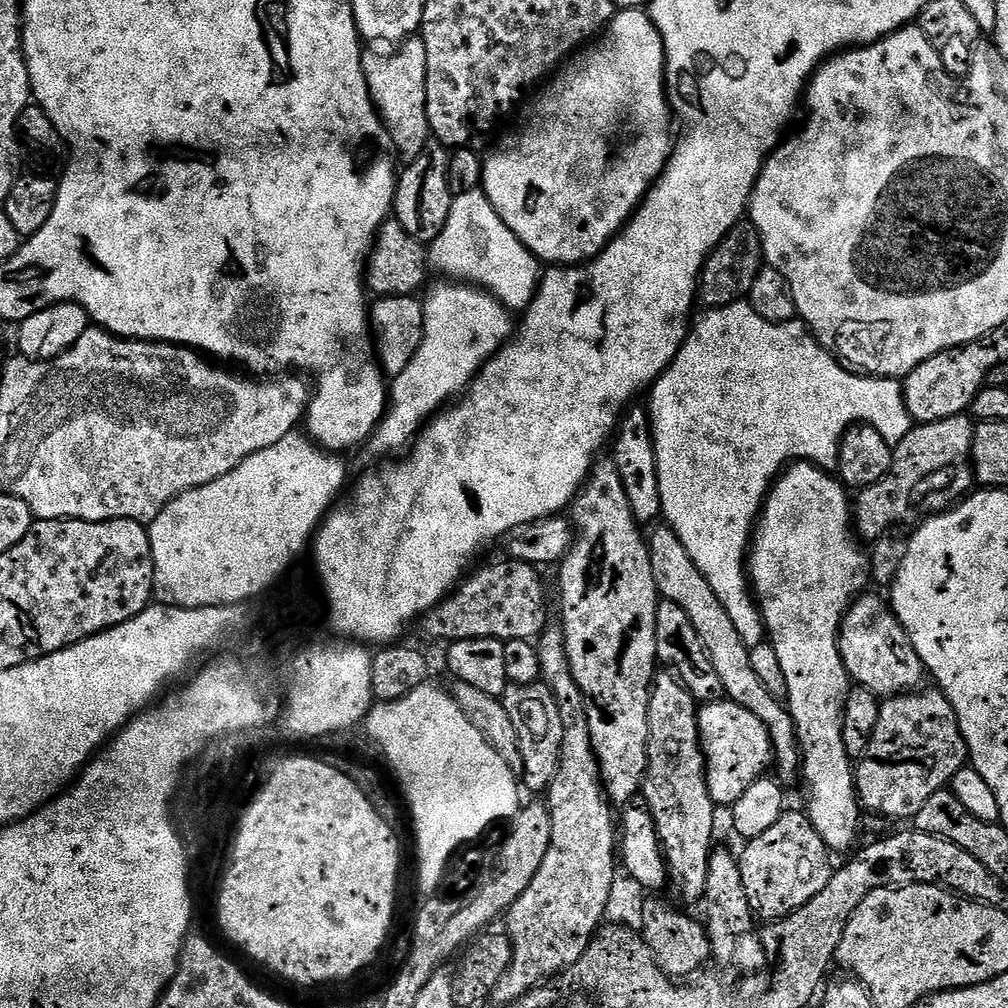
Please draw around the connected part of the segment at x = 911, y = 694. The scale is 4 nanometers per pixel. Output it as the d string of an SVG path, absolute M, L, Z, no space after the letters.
M932 686L926 688L909 690L902 696L893 696L881 703L878 726L874 726L870 746L864 751L864 755L859 757L854 768L859 803L867 811L869 808L888 820L911 821L930 799L930 794L945 791L958 774L958 770L962 770L969 763L968 747L962 738L954 706L950 706L943 692Z

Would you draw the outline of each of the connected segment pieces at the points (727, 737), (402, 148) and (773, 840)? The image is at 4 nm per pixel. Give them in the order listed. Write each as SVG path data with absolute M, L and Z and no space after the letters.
M727 698L716 704L706 704L699 709L700 750L704 756L704 766L708 777L710 798L718 806L731 806L754 786L756 780L769 771L773 763L772 743L768 731L750 710L738 706Z
M416 34L399 45L393 56L379 56L365 51L360 65L368 83L368 93L376 108L383 131L392 139L391 147L405 156L405 161L415 160L416 155L429 143L426 118L426 42Z
M784 811L766 834L747 841L743 847L744 853L738 856L742 883L753 916L764 922L781 920L806 906L810 898L826 890L834 871L830 849L803 811Z

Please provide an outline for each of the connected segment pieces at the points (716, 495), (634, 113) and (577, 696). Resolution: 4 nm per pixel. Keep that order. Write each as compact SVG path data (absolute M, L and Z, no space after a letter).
M747 299L734 302L730 306L709 308L703 314L705 316L695 317L694 323L688 329L684 345L678 350L674 362L652 385L650 389L652 401L646 404L646 411L652 426L654 458L658 462L658 494L662 494L663 523L672 528L674 534L682 542L682 546L686 546L686 554L690 554L694 566L702 570L702 578L710 582L710 590L718 594L718 602L722 602L726 614L730 614L738 635L742 637L742 642L750 650L754 646L765 643L766 633L764 619L760 617L760 605L756 603L750 591L746 557L750 551L750 541L760 509L764 507L764 501L768 499L768 494L772 491L772 485L776 483L786 465L789 462L807 462L816 465L817 468L835 469L840 463L840 443L852 425L862 423L874 426L874 430L878 430L878 434L882 434L882 438L886 438L886 442L894 446L902 438L906 438L906 434L914 426L914 421L904 401L904 386L899 379L877 378L849 370L833 353L821 346L820 341L808 331L807 324L799 319L781 324L764 320L762 314L758 314Z
M644 8L619 9L616 17L609 22L599 39L589 43L583 50L577 51L539 89L539 92L540 97L524 113L523 111L519 113L520 121L497 142L496 149L489 156L483 157L482 191L490 198L494 210L498 210L502 222L506 222L510 230L514 230L516 237L536 255L537 260L548 266L575 266L593 260L624 229L625 224L631 220L636 209L643 203L644 197L647 196L649 189L656 183L662 171L661 161L652 160L651 154L646 149L640 148L636 152L636 140L666 139L668 120L670 121L670 105L664 83L664 43L658 30L652 25L652 19L649 18L647 11Z
M563 627L545 628L538 638L536 649L543 683L552 691L558 714L562 718L562 750L558 774L554 774L554 782L546 793L546 803L550 810L550 850L546 850L546 858L538 874L534 874L534 882L526 886L526 890L513 902L504 918L507 928L505 931L512 944L512 960L494 993L494 1000L504 1006L511 1005L519 996L539 988L541 984L551 981L574 962L578 962L592 937L599 931L608 904L613 903L612 887L616 884L616 868L618 872L618 828L614 823L614 816L612 820L614 808L605 796L604 785L600 782L600 768L592 753L584 699L578 690L578 684L574 682L574 674L570 674L570 662L566 658Z

